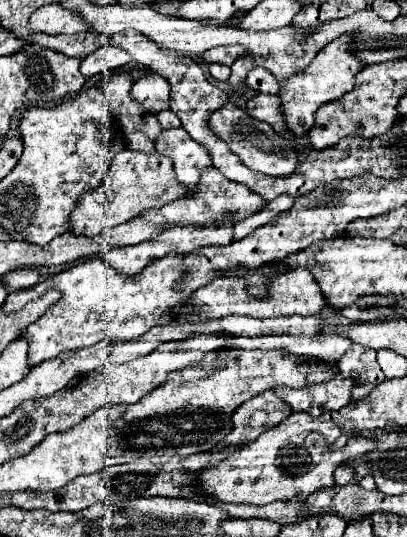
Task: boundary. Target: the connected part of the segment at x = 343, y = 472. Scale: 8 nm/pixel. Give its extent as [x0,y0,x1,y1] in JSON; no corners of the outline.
[337,465,355,485]

